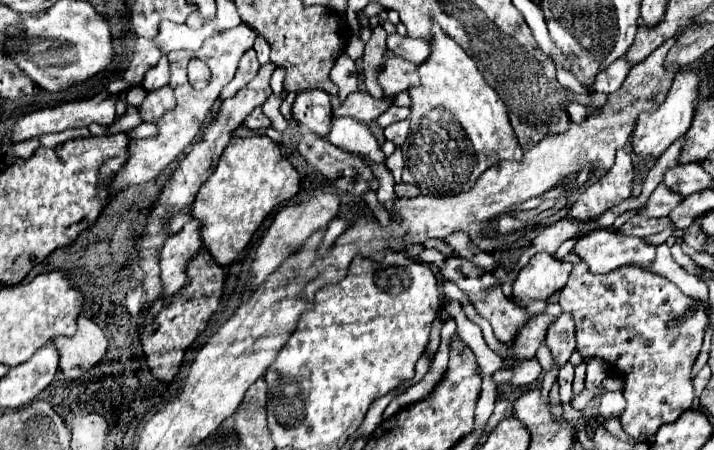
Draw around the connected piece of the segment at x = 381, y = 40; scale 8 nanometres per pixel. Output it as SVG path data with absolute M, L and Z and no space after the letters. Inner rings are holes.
M377 26L371 34L371 40L365 44L365 54L363 54L363 66L365 66L365 88L367 92L373 96L373 98L381 98L383 92L381 92L381 86L377 84L377 70L381 66L381 60L383 60L383 54L387 50L385 46L385 38L387 38L387 32Z

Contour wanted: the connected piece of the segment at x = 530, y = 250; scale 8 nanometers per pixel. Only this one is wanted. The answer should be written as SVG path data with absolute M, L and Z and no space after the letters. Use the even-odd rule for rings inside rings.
M563 218L547 228L543 228L537 238L525 248L523 256L519 258L517 266L515 266L515 272L519 272L519 268L523 268L531 256L535 256L537 252L549 252L549 254L555 254L555 250L567 240L567 238L573 238L573 234L579 232L579 228L585 224L585 220L573 220L573 218Z

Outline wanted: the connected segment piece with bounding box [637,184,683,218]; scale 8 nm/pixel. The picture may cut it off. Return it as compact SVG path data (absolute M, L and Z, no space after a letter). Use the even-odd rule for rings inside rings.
M659 184L653 190L653 194L649 196L647 204L637 210L637 214L661 218L661 216L667 216L671 212L671 208L675 208L681 200L683 200L683 196L677 196L675 192L669 192L669 188L665 188L665 184Z

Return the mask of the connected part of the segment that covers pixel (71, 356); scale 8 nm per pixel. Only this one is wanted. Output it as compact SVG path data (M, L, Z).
M83 314L77 318L77 332L73 336L53 338L61 354L61 370L69 380L77 380L85 370L103 360L107 338L103 330Z

